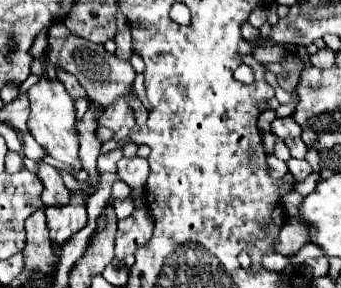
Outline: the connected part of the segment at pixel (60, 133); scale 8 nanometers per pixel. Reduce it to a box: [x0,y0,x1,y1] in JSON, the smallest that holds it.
[28,77,82,173]

